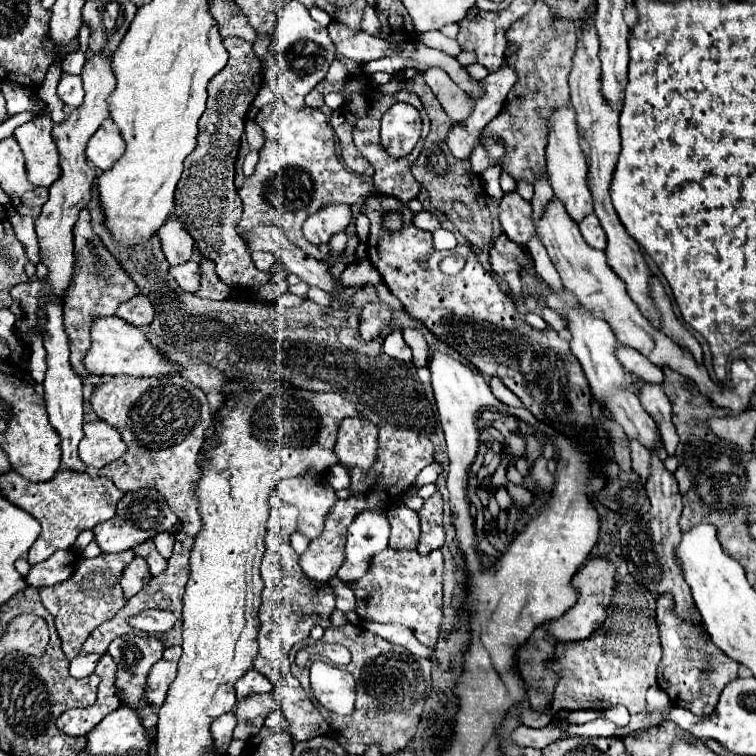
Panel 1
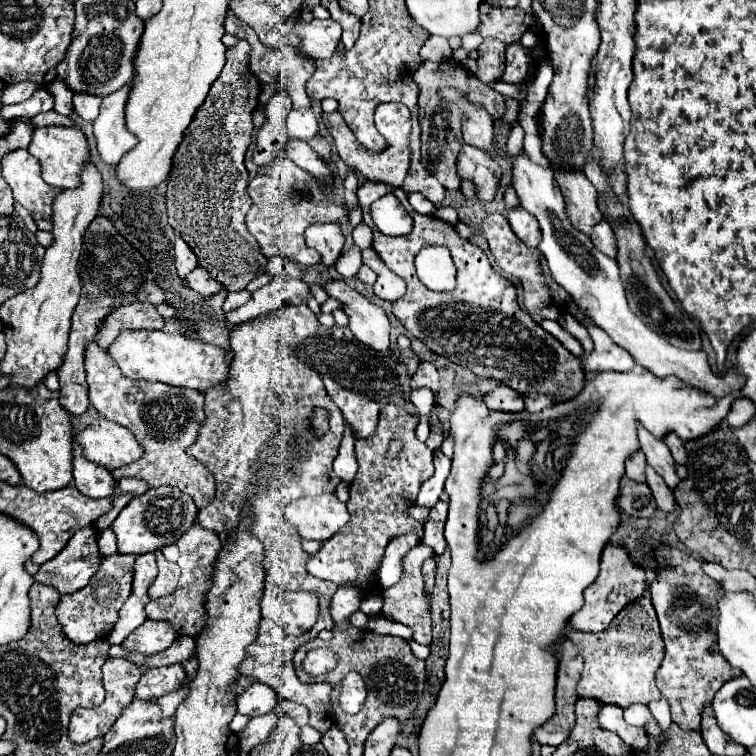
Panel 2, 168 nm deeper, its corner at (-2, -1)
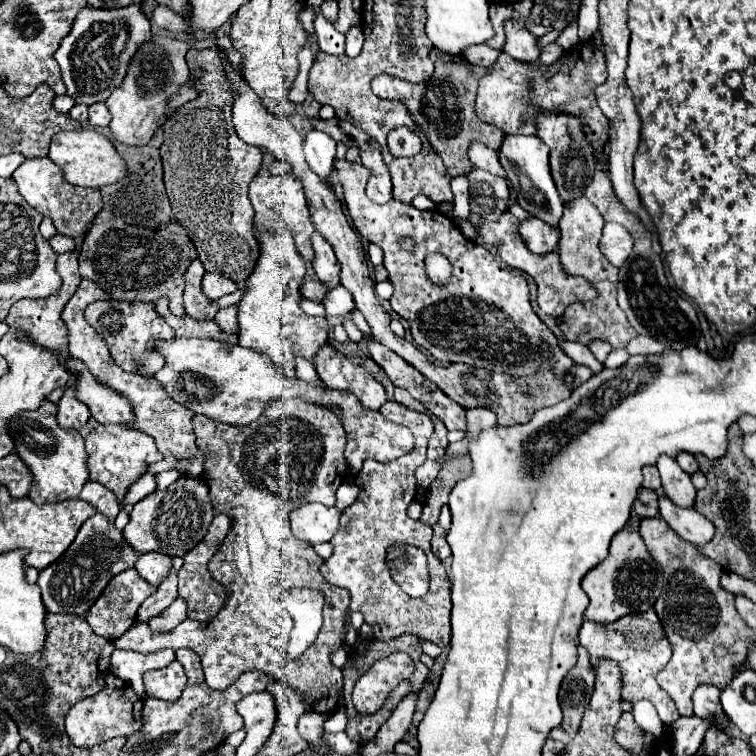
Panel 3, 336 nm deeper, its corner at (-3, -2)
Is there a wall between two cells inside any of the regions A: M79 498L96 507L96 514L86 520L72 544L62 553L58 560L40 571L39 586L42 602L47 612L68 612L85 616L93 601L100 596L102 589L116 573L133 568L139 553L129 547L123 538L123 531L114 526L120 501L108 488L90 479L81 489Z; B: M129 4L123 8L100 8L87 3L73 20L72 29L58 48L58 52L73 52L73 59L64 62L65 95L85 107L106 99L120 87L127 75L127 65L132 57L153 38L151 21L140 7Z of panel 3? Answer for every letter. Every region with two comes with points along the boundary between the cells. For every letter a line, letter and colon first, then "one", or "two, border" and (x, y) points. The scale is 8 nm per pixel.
A: one
B: one

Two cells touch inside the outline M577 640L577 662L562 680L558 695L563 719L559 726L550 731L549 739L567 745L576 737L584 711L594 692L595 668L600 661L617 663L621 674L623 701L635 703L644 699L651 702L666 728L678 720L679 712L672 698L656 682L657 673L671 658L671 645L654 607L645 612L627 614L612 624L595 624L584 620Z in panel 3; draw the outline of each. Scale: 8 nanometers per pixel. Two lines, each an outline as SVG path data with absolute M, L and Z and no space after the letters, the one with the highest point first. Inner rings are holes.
M654 607L645 612L627 614L612 624L595 624L584 620L577 640L588 651L593 668L597 668L600 661L617 663L623 701L635 703L644 699L651 702L666 728L678 720L679 712L672 698L656 682L657 673L671 658L671 645Z
M577 645L577 662L568 671L559 691L563 719L550 731L549 739L567 745L576 737L587 704L595 686L595 668L591 666L588 651Z

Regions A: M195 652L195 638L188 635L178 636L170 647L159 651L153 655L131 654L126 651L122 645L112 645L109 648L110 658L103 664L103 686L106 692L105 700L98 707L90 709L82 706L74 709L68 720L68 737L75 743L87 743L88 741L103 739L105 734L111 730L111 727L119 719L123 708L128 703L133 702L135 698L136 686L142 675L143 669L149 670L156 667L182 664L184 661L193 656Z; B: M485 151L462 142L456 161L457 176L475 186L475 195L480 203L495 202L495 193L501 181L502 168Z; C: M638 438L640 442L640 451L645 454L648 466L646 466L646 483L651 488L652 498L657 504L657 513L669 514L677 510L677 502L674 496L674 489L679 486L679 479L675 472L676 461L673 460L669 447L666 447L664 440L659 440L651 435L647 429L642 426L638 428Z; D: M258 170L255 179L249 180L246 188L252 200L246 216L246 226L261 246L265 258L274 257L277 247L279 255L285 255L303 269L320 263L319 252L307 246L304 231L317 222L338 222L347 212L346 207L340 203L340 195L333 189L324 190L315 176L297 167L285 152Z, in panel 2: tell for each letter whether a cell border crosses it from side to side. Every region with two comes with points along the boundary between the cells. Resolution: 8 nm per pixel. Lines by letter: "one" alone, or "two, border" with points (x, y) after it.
A: two, border (110, 658), (126, 658), (142, 669)
B: one
C: two, border (648, 466), (660, 477), (673, 490)
D: one

